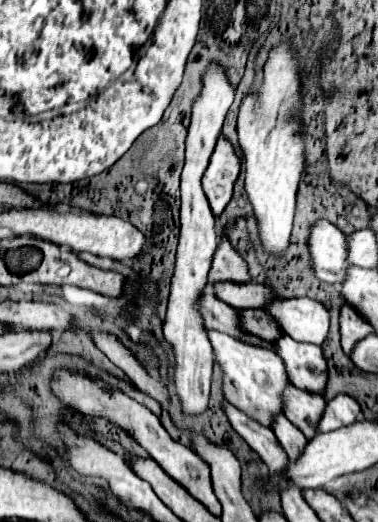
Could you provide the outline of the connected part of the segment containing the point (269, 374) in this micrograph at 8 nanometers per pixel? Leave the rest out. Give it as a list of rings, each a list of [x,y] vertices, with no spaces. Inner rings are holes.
[[[207,330],[207,334],[209,334],[211,346],[213,346],[215,358],[223,368],[225,398],[233,406],[243,410],[243,414],[247,414],[255,422],[271,428],[273,418],[277,418],[277,414],[285,412],[283,392],[285,392],[285,386],[291,384],[289,376],[285,376],[285,364],[281,362],[281,358],[277,358],[277,352],[243,344],[217,330]]]

